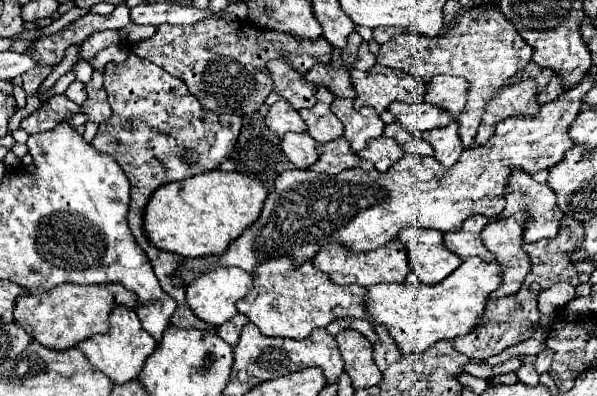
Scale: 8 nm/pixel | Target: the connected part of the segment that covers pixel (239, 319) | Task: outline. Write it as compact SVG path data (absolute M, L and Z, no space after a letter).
M237 313L233 319L229 319L227 323L223 323L219 329L217 329L217 335L223 339L223 341L227 341L231 347L235 347L237 345L237 341L239 341L239 333L241 333L241 329L247 325L247 317L243 317L241 313Z

